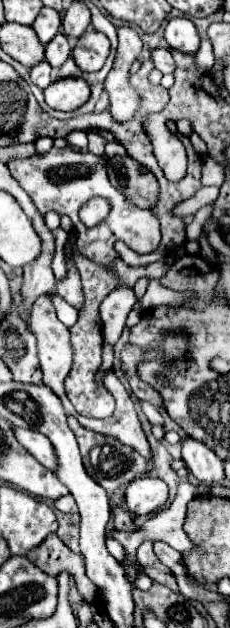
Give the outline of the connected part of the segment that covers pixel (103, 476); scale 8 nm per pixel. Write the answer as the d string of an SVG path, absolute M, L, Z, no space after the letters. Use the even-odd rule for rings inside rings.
M68 416L68 426L70 430L76 434L80 452L82 452L82 460L86 464L86 472L90 474L92 480L96 480L102 488L106 488L108 492L114 492L122 486L126 486L128 482L132 482L136 476L144 476L150 468L148 468L148 460L144 456L140 456L134 448L122 444L120 440L112 438L112 436L104 436L104 434L96 434L92 430L86 430L78 424L78 420L74 416ZM98 446L98 456L92 458L92 450Z

